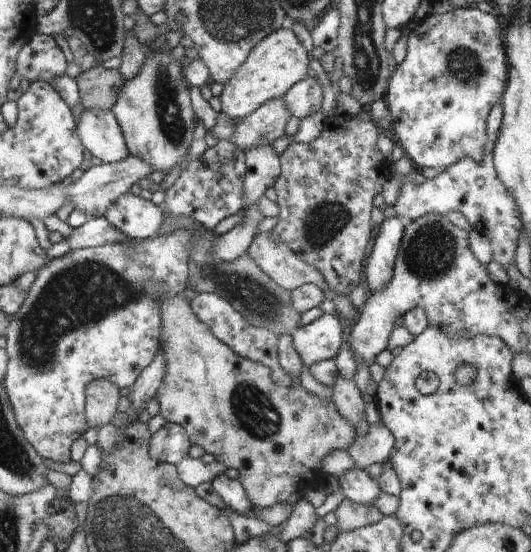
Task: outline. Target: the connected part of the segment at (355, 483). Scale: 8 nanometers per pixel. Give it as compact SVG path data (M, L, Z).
M357 467L347 469L338 479L344 496L362 505L375 504L377 496L382 492L377 480Z

